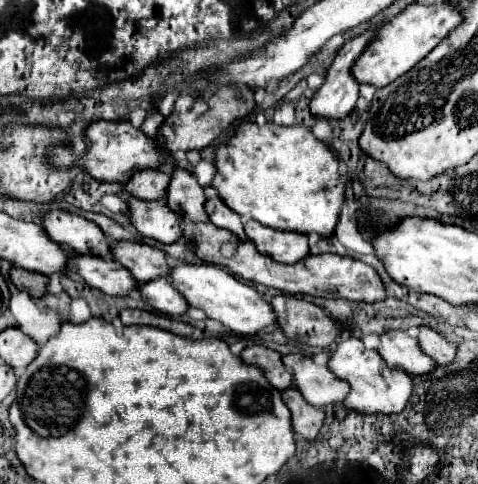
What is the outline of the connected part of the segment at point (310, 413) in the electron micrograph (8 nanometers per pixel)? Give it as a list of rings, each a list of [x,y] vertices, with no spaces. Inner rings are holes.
[[[297,388],[283,390],[283,402],[291,410],[291,416],[295,416],[295,434],[305,440],[315,440],[323,428],[325,412],[305,402]]]

